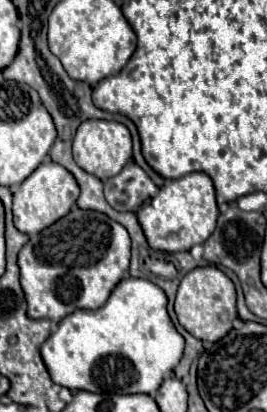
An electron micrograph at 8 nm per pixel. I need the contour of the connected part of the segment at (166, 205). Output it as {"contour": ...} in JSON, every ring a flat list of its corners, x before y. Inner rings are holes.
{"contour":[[190,173,180,179,166,181,160,187,160,193,145,202,136,215,152,249,168,253,190,251,194,245,204,243,216,227,218,207,212,179,206,173]]}

